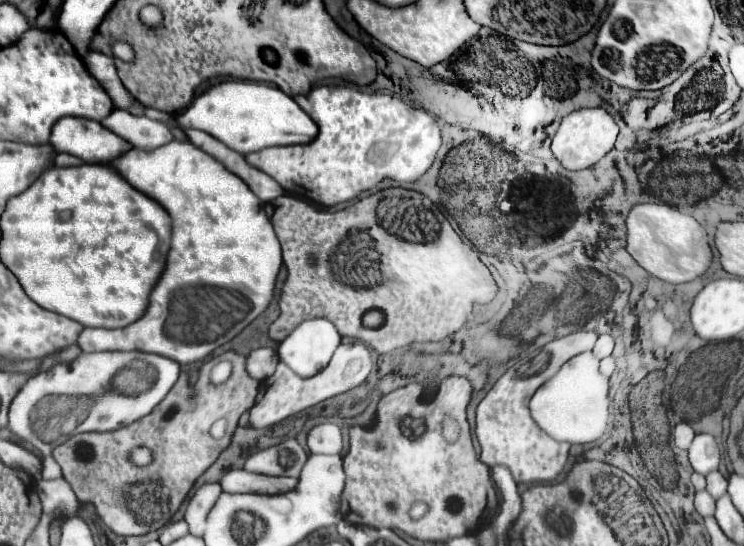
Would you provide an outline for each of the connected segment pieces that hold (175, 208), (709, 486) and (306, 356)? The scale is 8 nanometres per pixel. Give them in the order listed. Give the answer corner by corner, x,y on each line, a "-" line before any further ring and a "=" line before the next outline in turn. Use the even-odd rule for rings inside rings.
170,141
152,151
132,149
110,165
140,193
160,203
172,221
172,243
166,255
166,267
150,293
142,319
122,329
84,329
78,345
82,351
146,351
178,361
180,365
204,361
216,347
236,337
254,321
272,301
274,283
282,265
282,249
270,219
260,207
260,199
230,173
222,163
204,151
196,151
190,141
-
196,285
216,285
242,293
250,301
250,311
240,323
234,323
220,341
186,343
174,341
164,333
170,299
174,291
=
710,471
710,475
706,475
706,491
712,497
726,493
726,479
722,477
720,471
=
308,319
280,341
276,353
296,375
310,377
326,367
340,339
340,333
328,319

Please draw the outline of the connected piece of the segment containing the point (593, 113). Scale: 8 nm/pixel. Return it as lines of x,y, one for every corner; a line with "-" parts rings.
598,107
598,109
578,109
564,117
558,133
552,139
552,153
568,171
580,171
586,167
596,165
608,151
614,149
618,135
618,125
612,119
612,115

